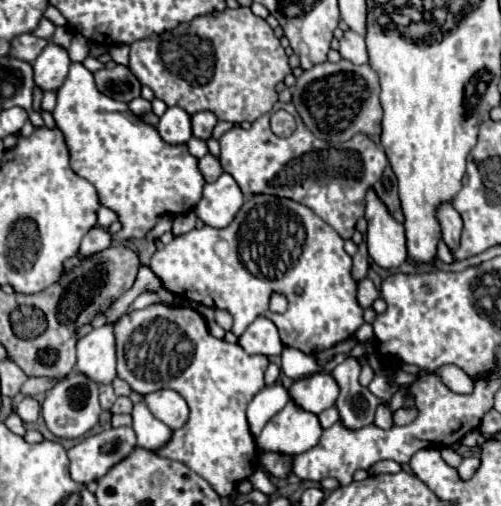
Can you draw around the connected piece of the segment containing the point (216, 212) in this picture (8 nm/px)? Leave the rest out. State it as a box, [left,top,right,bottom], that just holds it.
[195,174,243,228]

